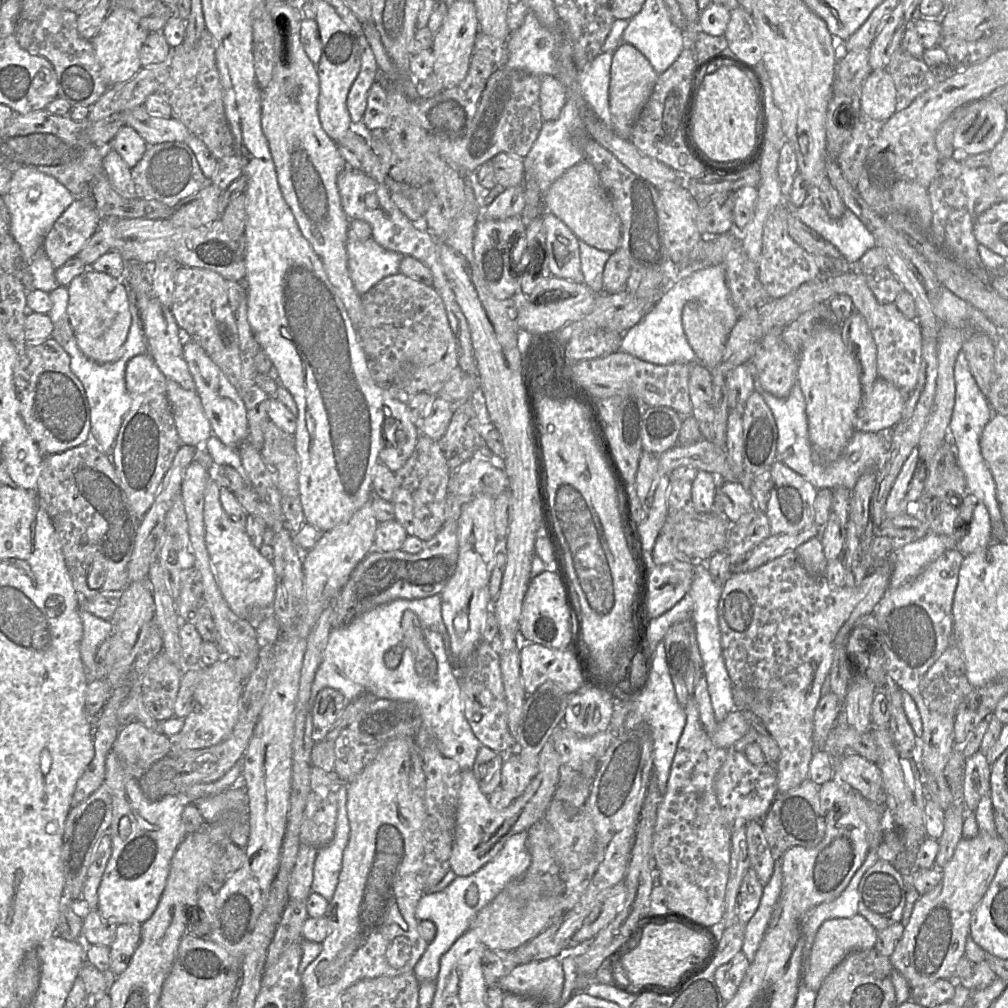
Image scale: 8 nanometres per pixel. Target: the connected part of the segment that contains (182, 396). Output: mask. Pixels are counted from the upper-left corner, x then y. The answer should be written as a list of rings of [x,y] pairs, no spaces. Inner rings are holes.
[[[172,380],[167,381],[166,393],[182,444],[203,446],[212,436],[212,429],[198,394],[195,391],[185,390]]]

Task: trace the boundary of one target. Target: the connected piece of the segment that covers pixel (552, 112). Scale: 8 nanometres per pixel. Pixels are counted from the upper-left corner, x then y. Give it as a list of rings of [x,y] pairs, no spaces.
[[[554,75],[540,78],[539,105],[543,121],[558,119],[567,100],[565,87]]]

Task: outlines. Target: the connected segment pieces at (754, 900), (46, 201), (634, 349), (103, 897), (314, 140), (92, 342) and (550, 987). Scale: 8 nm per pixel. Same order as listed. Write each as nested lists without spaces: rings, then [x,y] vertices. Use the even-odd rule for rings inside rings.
[[[749,867],[740,884],[736,900],[736,917],[742,924],[747,924],[757,910],[764,886],[756,872]]]
[[[20,169],[13,173],[10,187],[2,199],[10,215],[9,234],[19,245],[22,260],[17,260],[16,271],[19,275],[28,269],[33,257],[43,247],[43,242],[54,223],[76,200],[70,191],[54,177],[32,169]]]
[[[722,262],[673,281],[644,317],[623,333],[619,351],[657,365],[689,364],[693,366],[694,364],[702,364],[689,345],[683,329],[682,311],[685,303],[689,300],[696,300],[705,308],[722,315],[729,335],[738,316],[725,281],[725,267]]]
[[[112,750],[106,758],[104,782],[112,795],[113,817],[107,832],[111,837],[112,853],[98,888],[97,909],[101,916],[117,925],[131,922],[142,924],[155,912],[166,886],[172,858],[187,835],[182,813],[189,802],[181,795],[167,795],[156,801],[148,799],[143,794],[138,779],[126,772],[125,765]]]
[[[289,25],[292,61],[286,64],[275,56],[275,66],[269,84],[261,89],[261,126],[276,168],[283,198],[290,208],[302,236],[321,260],[325,273],[341,298],[357,329],[363,319],[361,295],[355,290],[348,270],[346,244],[351,220],[345,214],[337,186],[337,178],[348,165],[337,144],[322,128],[318,115],[320,93],[315,64],[304,54],[297,30],[300,25]]]
[[[87,269],[75,277],[67,289],[69,293],[67,314],[81,352],[87,358],[101,364],[117,360],[132,319],[123,283],[108,274]]]
[[[560,957],[521,964],[510,969],[501,979],[504,992],[535,998],[546,1003],[559,1001],[564,986]]]

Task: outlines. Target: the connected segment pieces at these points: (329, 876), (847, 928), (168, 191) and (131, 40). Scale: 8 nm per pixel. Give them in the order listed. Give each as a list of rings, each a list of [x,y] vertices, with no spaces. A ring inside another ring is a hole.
[[[346,784],[336,788],[338,813],[334,837],[318,850],[311,890],[324,897],[329,903],[333,899],[342,869],[344,850],[348,844],[350,825],[347,813]]]
[[[860,914],[850,918],[834,918],[819,927],[808,958],[804,960],[802,982],[817,992],[825,978],[851,952],[875,947],[877,930]]]
[[[163,142],[148,145],[141,160],[131,169],[137,197],[157,200],[173,208],[177,203],[199,192],[209,181],[205,178],[195,154],[186,143]]]
[[[114,8],[107,15],[91,43],[101,66],[101,77],[108,87],[128,81],[142,68],[139,54],[148,34],[131,10]]]

